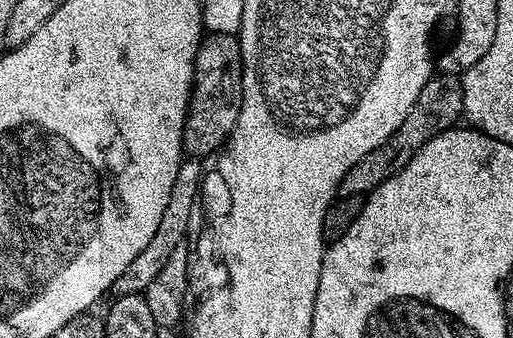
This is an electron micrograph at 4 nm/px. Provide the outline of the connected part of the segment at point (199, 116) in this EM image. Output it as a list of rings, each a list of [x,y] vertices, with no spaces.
[[[209,31],[202,36],[201,46],[195,55],[193,90],[189,96],[189,110],[183,127],[184,152],[193,159],[204,159],[208,153],[216,154],[228,141],[243,103],[243,71],[241,70],[241,39],[235,33]]]

